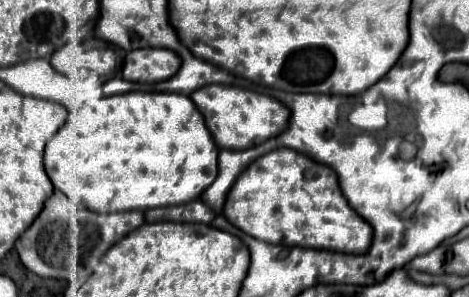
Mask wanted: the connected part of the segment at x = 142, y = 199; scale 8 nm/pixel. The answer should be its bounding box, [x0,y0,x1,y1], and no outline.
[44,92,218,212]

